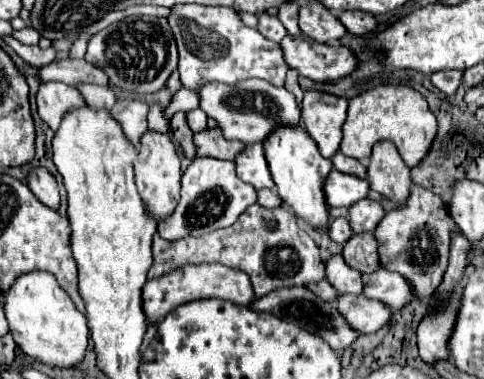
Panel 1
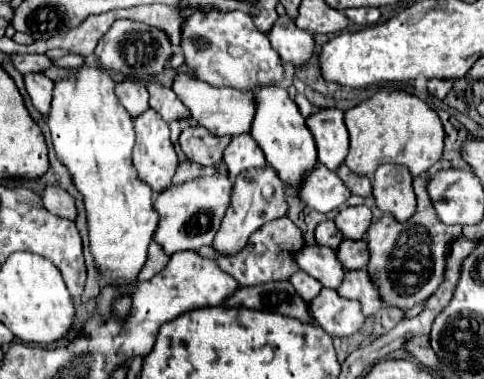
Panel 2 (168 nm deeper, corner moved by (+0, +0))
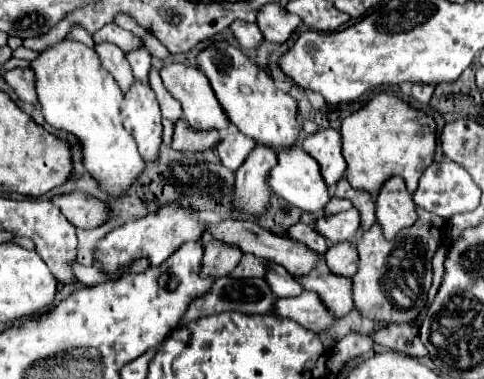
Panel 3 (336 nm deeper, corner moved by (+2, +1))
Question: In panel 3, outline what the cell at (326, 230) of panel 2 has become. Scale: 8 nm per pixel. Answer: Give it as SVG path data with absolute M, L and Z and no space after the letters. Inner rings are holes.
M297 223L297 225L293 225L293 227L287 231L287 235L289 235L291 239L295 239L295 241L305 243L309 249L313 249L313 251L317 251L317 253L321 253L321 255L325 255L325 251L327 251L327 241L325 241L325 237L319 237L319 233L317 233L311 225L307 225L307 223Z

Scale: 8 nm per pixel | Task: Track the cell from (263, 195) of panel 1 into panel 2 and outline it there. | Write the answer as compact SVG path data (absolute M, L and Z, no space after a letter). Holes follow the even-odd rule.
M271 166L263 168L249 168L241 172L233 184L231 204L221 220L221 228L215 234L213 248L217 254L233 256L241 252L249 240L249 236L259 230L263 224L283 218L287 214L287 202L285 202L285 182L277 176L277 172Z

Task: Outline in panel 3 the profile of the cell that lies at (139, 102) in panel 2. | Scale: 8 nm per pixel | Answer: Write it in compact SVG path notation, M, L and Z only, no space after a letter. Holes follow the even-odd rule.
M99 43L95 45L95 51L103 63L103 67L113 75L113 79L117 81L117 85L121 87L123 93L127 93L129 85L133 85L133 71L129 61L125 59L125 53L111 43Z

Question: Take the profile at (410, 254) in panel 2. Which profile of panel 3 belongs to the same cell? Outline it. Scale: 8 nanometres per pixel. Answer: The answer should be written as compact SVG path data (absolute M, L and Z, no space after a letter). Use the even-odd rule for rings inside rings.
M417 209L419 219L409 229L387 241L381 233L381 225L375 221L367 229L359 243L359 271L353 275L353 303L357 311L371 321L411 323L425 307L427 291L433 279L433 255L441 243L441 235L433 237L431 219L425 209Z

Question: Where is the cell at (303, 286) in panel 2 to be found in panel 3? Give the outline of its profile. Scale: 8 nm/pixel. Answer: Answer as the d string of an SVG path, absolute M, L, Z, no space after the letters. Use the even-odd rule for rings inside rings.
M269 261L269 269L267 269L265 279L269 281L271 291L277 297L297 297L303 293L301 283L293 275L289 275L289 271L285 267L281 267L273 261Z

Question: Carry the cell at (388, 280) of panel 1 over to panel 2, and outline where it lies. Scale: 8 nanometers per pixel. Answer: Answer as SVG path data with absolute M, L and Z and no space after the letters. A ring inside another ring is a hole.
M367 270L345 272L337 294L347 300L357 300L361 304L363 316L373 316L383 306L379 304L379 292L375 290L375 284L371 282Z

